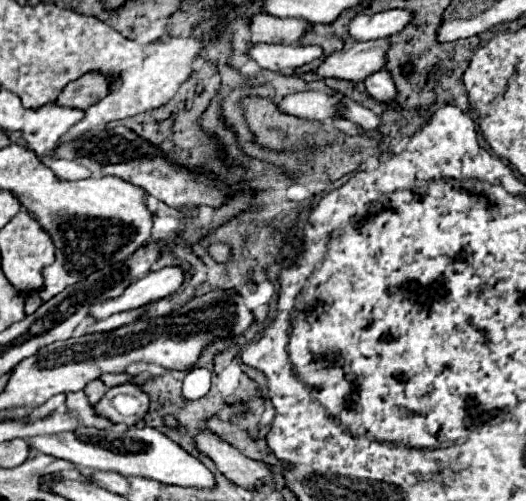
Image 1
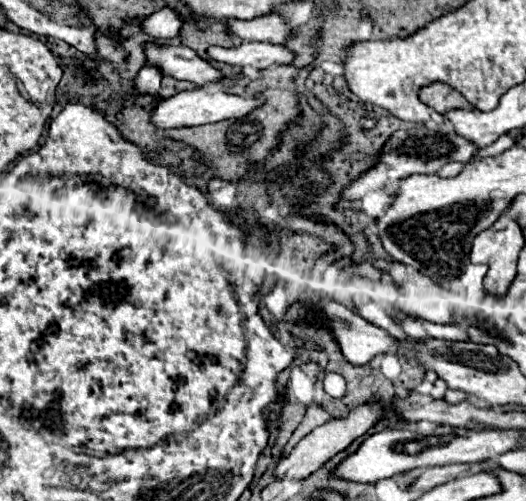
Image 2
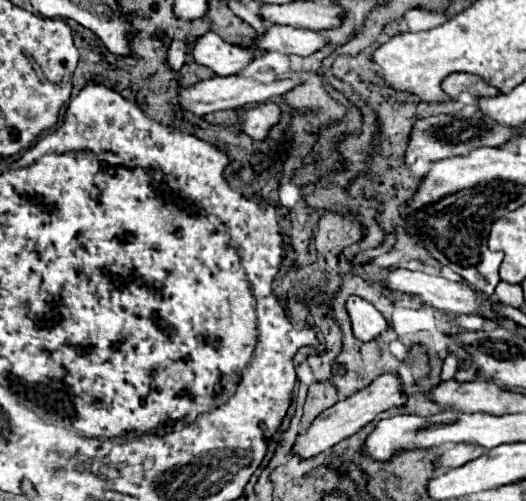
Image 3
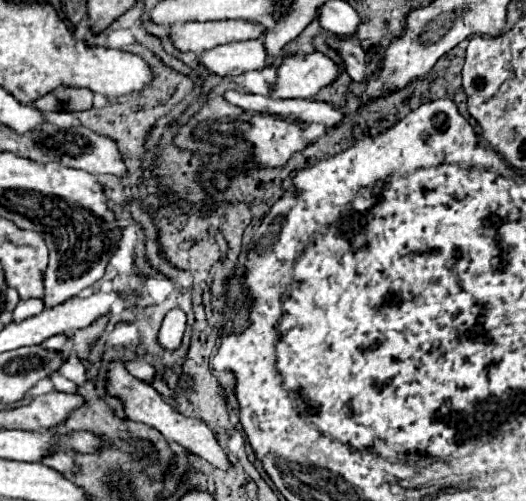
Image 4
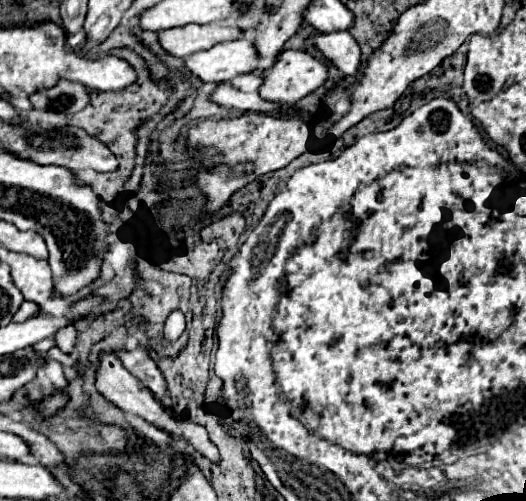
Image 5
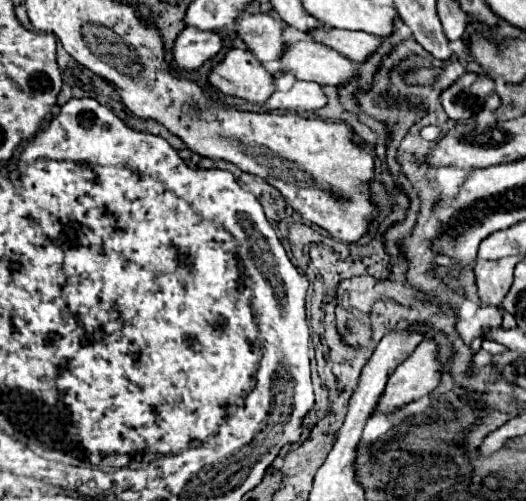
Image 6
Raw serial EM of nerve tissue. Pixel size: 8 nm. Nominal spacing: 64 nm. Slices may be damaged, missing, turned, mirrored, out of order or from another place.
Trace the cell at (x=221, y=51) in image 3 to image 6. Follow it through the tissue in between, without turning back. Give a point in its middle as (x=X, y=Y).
(x=239, y=75)

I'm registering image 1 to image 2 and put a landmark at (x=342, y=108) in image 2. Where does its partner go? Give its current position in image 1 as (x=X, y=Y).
(x=179, y=109)

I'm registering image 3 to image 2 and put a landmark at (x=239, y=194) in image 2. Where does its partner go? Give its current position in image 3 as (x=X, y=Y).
(x=255, y=178)

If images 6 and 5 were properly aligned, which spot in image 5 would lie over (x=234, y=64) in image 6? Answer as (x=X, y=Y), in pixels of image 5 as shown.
(x=291, y=64)

